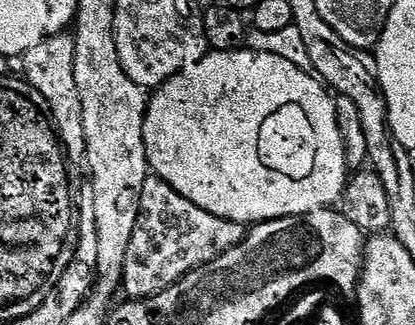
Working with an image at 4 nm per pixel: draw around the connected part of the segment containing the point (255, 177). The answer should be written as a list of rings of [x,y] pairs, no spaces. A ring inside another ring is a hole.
[[[243,47],[234,50],[224,50],[222,52],[210,51],[207,52],[205,57],[201,57],[196,63],[192,63],[188,67],[184,67],[181,71],[177,73],[176,76],[170,77],[165,83],[158,86],[157,89],[153,90],[152,96],[149,98],[146,107],[146,122],[142,130],[144,131],[144,139],[146,140],[146,159],[149,168],[153,170],[157,176],[161,177],[162,180],[168,182],[174,190],[180,195],[184,195],[184,199],[188,199],[192,203],[196,203],[196,207],[200,207],[204,211],[208,211],[212,215],[216,215],[220,219],[228,219],[229,221],[234,221],[237,225],[245,225],[247,227],[253,227],[258,224],[259,221],[275,221],[281,217],[303,217],[305,213],[311,213],[317,209],[324,209],[327,207],[334,207],[341,202],[345,192],[346,183],[348,180],[348,166],[346,163],[346,145],[343,140],[335,140],[334,149],[330,149],[327,153],[306,153],[306,137],[310,137],[310,141],[314,145],[322,145],[325,141],[330,141],[333,137],[336,137],[336,124],[334,117],[334,100],[331,90],[327,88],[325,84],[313,72],[301,69],[298,65],[293,65],[291,58],[289,56],[283,55],[281,53],[260,53],[257,49],[252,49],[249,47]]]

